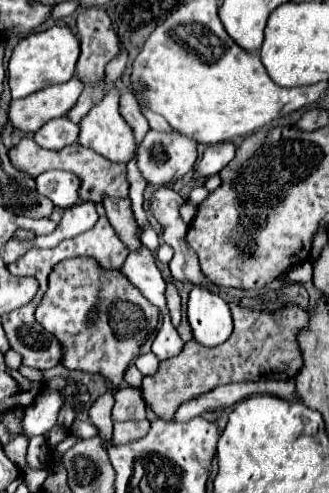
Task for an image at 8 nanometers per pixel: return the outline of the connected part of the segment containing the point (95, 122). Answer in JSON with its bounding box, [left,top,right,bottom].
[78,88,136,162]

